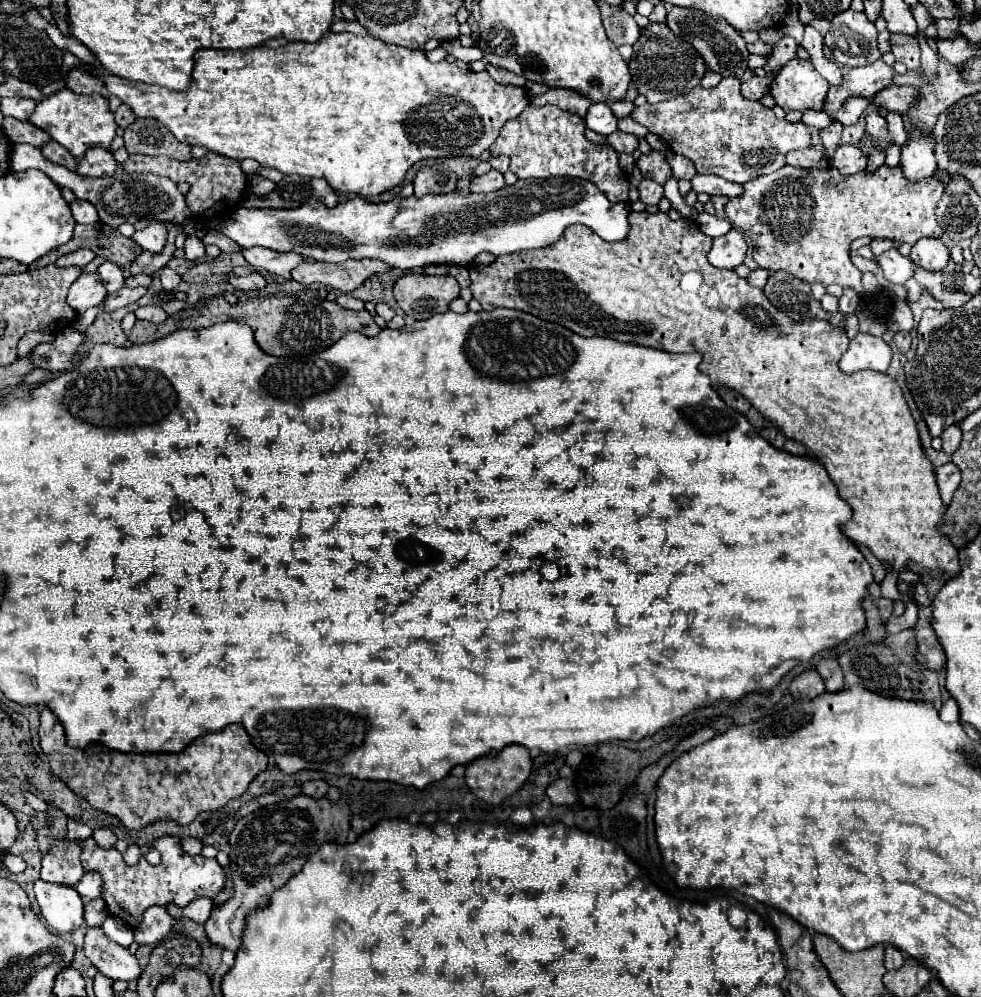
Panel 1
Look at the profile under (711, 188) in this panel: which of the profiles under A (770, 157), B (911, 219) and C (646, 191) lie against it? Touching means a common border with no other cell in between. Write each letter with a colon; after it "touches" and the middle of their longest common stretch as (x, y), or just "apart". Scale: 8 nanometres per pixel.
A: touches (720, 176)
B: touches (738, 194)
C: apart

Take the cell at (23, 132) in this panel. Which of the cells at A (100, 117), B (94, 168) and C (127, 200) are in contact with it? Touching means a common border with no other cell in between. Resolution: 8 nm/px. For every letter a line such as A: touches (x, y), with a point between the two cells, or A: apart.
A: touches (40, 128)
B: apart
C: touches (27, 144)

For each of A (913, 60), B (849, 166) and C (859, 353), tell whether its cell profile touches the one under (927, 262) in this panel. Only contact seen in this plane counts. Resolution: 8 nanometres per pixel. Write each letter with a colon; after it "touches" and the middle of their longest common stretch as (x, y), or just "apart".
A: apart
B: apart
C: apart

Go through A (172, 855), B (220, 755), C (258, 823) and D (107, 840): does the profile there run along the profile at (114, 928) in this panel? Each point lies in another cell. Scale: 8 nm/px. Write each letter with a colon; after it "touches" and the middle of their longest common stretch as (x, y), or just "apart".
A: touches (121, 920)
B: apart
C: apart
D: apart

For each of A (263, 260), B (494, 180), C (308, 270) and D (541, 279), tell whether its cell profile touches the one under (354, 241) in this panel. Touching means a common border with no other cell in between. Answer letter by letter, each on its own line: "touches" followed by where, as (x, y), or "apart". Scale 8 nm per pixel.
A: touches (275, 250)
B: touches (488, 192)
C: touches (349, 259)
D: touches (566, 230)

